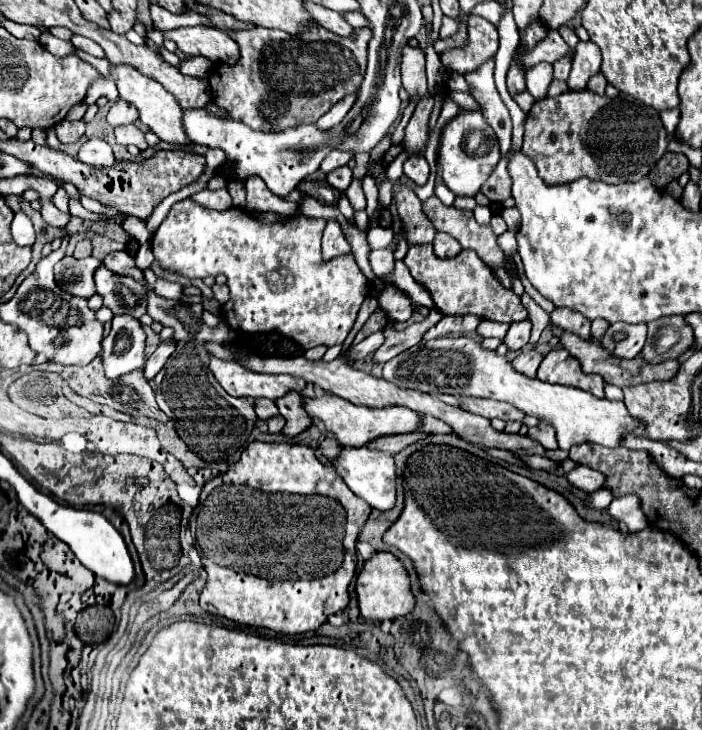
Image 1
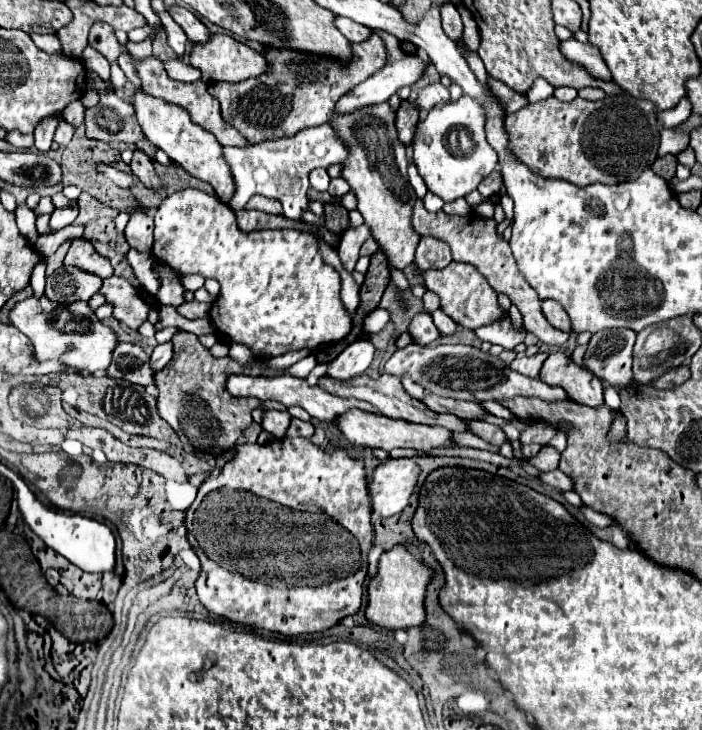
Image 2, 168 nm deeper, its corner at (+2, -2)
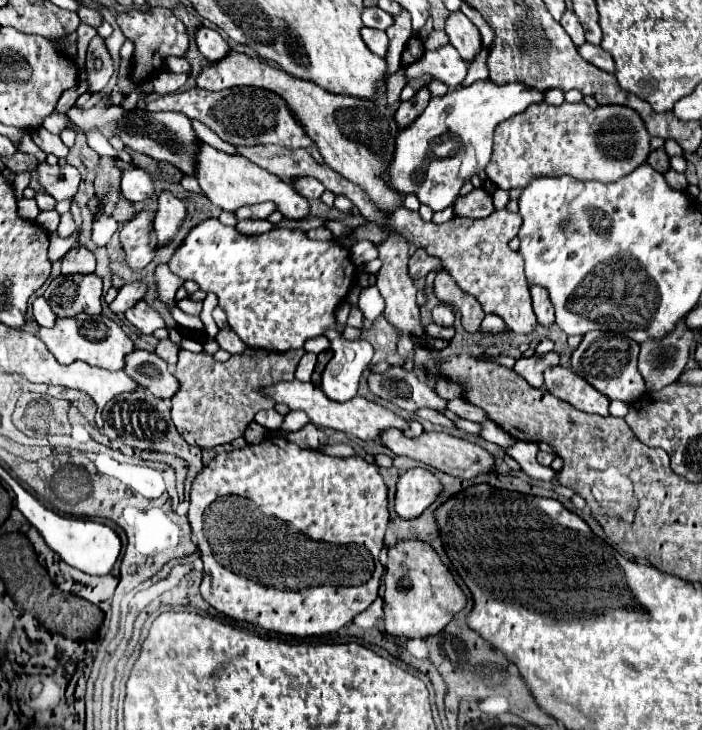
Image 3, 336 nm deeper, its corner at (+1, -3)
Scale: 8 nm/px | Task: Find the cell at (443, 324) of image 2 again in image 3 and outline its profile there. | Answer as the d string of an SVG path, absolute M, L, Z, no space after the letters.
M447 303L437 305L437 307L433 309L433 321L435 321L437 325L445 325L445 327L453 325L453 321L455 321L455 313L453 313L451 305L447 305Z

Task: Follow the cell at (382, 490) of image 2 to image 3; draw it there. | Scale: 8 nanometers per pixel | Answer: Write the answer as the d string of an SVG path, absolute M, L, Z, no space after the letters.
M409 469L397 481L395 511L403 519L417 519L439 499L441 491L441 481L429 469Z

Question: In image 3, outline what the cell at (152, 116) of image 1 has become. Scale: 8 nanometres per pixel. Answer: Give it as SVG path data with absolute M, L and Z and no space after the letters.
M205 143L201 145L199 157L197 157L197 181L203 189L203 193L209 197L209 201L215 203L217 207L221 207L223 211L237 211L239 207L245 207L245 205L273 201L277 211L285 219L299 221L309 215L309 201L303 199L301 195L297 195L289 183L281 181L277 175L261 169L259 165L251 163L249 159L245 159L241 155L221 153Z

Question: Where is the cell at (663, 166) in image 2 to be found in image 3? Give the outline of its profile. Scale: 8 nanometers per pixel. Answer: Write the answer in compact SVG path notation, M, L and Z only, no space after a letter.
M655 149L655 151L651 151L649 153L649 157L647 157L647 163L655 169L655 171L659 171L659 173L665 173L671 165L669 165L669 155L665 153L665 149Z

